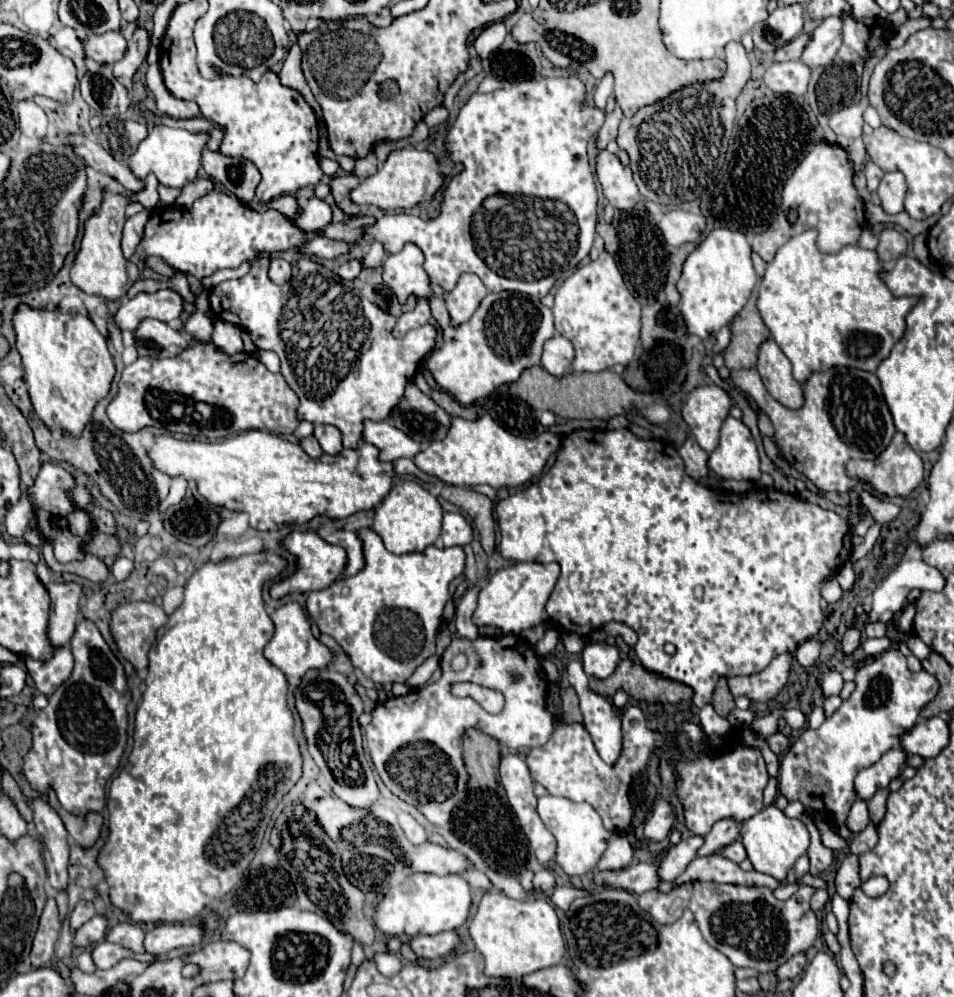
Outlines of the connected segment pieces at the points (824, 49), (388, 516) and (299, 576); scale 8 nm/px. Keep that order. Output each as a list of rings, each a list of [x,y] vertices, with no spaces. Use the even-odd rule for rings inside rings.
[[[830,16],[812,32],[812,40],[802,52],[802,62],[806,66],[828,66],[834,60],[840,48],[840,26],[842,18]]]
[[[398,482],[390,490],[390,494],[382,500],[382,504],[374,510],[374,532],[382,538],[384,546],[392,554],[408,554],[408,552],[424,552],[428,546],[436,542],[442,530],[442,506],[438,500],[426,492],[416,482]]]
[[[292,532],[284,540],[284,546],[294,556],[298,556],[298,570],[292,576],[288,576],[288,578],[272,584],[272,588],[270,588],[270,596],[272,598],[282,598],[286,594],[304,594],[304,592],[322,590],[322,588],[328,588],[332,582],[336,582],[336,580],[342,578],[344,568],[346,568],[346,550],[342,546],[328,544],[326,540],[322,540],[314,532]]]

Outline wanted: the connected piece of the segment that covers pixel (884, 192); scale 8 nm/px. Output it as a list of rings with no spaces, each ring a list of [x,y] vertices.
[[[900,172],[884,174],[878,196],[882,200],[882,208],[888,214],[898,214],[904,210],[904,196],[906,196],[906,180]]]

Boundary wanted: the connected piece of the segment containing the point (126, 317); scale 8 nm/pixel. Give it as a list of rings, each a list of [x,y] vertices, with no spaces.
[[[158,290],[156,294],[138,294],[132,300],[122,300],[122,306],[114,314],[114,324],[120,330],[134,332],[144,318],[156,318],[170,322],[182,312],[182,298],[174,290]]]

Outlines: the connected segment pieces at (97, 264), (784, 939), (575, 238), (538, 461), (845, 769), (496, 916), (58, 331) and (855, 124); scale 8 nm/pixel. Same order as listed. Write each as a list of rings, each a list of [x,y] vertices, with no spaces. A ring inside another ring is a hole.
[[[148,174],[148,184],[142,192],[138,194],[130,194],[130,198],[124,198],[120,194],[110,194],[106,192],[102,208],[96,216],[92,216],[86,222],[86,230],[84,230],[84,238],[82,238],[82,248],[74,260],[74,268],[70,272],[70,280],[74,286],[78,286],[82,292],[86,294],[96,294],[102,296],[106,300],[118,300],[122,296],[126,296],[126,288],[128,282],[130,286],[140,278],[140,268],[138,266],[130,266],[128,260],[122,256],[122,248],[120,248],[120,240],[122,240],[122,228],[126,222],[126,206],[128,202],[140,202],[144,208],[154,208],[158,204],[158,182],[154,174]]]
[[[690,882],[690,884],[678,886],[670,894],[648,890],[638,896],[638,902],[640,902],[640,908],[648,910],[648,914],[652,914],[652,918],[656,918],[660,924],[672,924],[682,916],[684,910],[692,910],[704,940],[716,950],[720,950],[734,966],[748,966],[758,972],[774,972],[778,966],[788,962],[788,958],[792,958],[794,954],[806,952],[818,938],[818,918],[810,910],[812,894],[814,894],[814,886],[804,884],[788,900],[780,902],[772,896],[772,890],[764,886],[758,888],[758,886],[716,884],[716,882]]]
[[[534,76],[532,80],[516,81],[510,84],[506,83],[506,86],[496,90],[496,92],[490,92],[490,94],[472,94],[470,100],[462,106],[462,110],[460,110],[460,114],[458,114],[458,118],[456,118],[456,122],[454,122],[454,126],[450,128],[448,138],[446,138],[448,150],[452,152],[450,158],[452,158],[454,162],[462,162],[466,170],[464,170],[462,174],[454,176],[452,182],[448,184],[448,188],[446,188],[446,192],[444,192],[444,202],[442,202],[440,214],[438,214],[436,218],[428,220],[426,224],[417,223],[417,217],[411,214],[382,216],[382,218],[376,220],[374,226],[368,226],[368,228],[364,230],[364,234],[362,234],[362,240],[358,240],[358,242],[354,242],[354,244],[364,244],[364,242],[374,242],[374,240],[376,240],[376,242],[380,242],[380,244],[384,246],[384,250],[386,250],[388,254],[400,252],[402,246],[404,246],[404,242],[416,244],[416,246],[424,252],[424,256],[426,256],[426,272],[428,272],[430,280],[436,282],[436,284],[440,284],[440,286],[442,286],[444,290],[448,290],[448,292],[456,286],[460,274],[472,272],[472,274],[476,274],[476,276],[484,282],[484,286],[486,286],[488,290],[492,290],[492,292],[514,290],[514,292],[524,292],[524,294],[538,296],[538,298],[546,296],[546,294],[552,290],[554,282],[560,278],[560,270],[576,268],[578,262],[582,262],[582,260],[588,256],[588,252],[590,252],[590,248],[592,248],[594,242],[594,234],[596,234],[594,228],[596,228],[598,222],[598,196],[595,178],[588,161],[588,156],[586,156],[586,150],[588,150],[588,142],[590,142],[592,134],[596,134],[596,130],[598,130],[598,128],[602,126],[602,122],[604,122],[604,112],[598,110],[598,108],[582,108],[582,102],[584,102],[584,84],[582,84],[582,80],[572,78],[572,76],[570,76],[570,78],[540,78],[540,76]],[[498,194],[500,194],[500,196],[538,196],[538,198],[542,198],[542,200],[554,200],[554,202],[544,202],[544,206],[548,204],[548,206],[552,206],[552,208],[542,208],[542,204],[540,204],[540,208],[538,208],[536,202],[532,202],[532,204],[520,204],[520,208],[516,208],[516,206],[512,206],[512,200],[508,200],[508,204],[498,204],[500,208],[496,206],[494,210],[486,210],[484,200],[486,200],[488,196],[498,196]]]
[[[488,414],[478,420],[462,420],[452,418],[452,426],[448,436],[442,442],[432,442],[426,450],[422,450],[414,464],[426,474],[438,476],[442,482],[452,486],[478,486],[488,484],[496,490],[500,488],[516,488],[524,482],[530,482],[538,476],[548,460],[560,446],[560,440],[554,432],[544,432],[528,440],[522,436],[514,436],[498,426]]]
[[[886,650],[874,664],[858,670],[856,690],[850,698],[820,728],[802,730],[782,756],[778,776],[780,794],[788,802],[802,802],[812,820],[816,816],[830,820],[832,830],[838,832],[846,824],[848,810],[856,800],[854,774],[878,762],[884,752],[898,748],[902,734],[916,724],[920,710],[934,700],[936,692],[938,682],[934,676],[924,670],[910,672],[900,650]]]
[[[486,892],[470,924],[470,936],[484,956],[486,976],[522,978],[540,968],[556,966],[566,952],[554,906],[544,898],[514,900],[506,894]]]
[[[20,306],[14,314],[16,344],[36,414],[50,430],[80,438],[94,406],[108,396],[116,368],[104,336],[86,314],[60,314]]]
[[[850,104],[830,116],[830,128],[846,138],[862,136],[862,112],[864,104]]]

